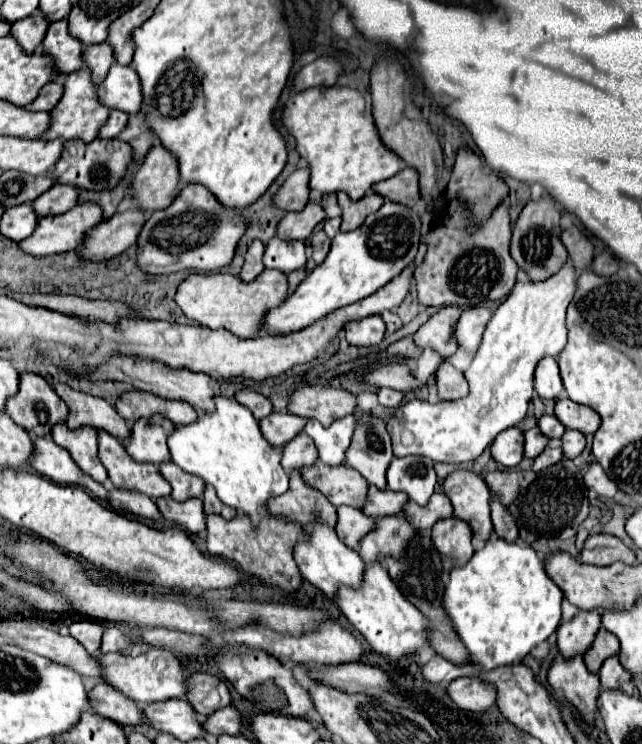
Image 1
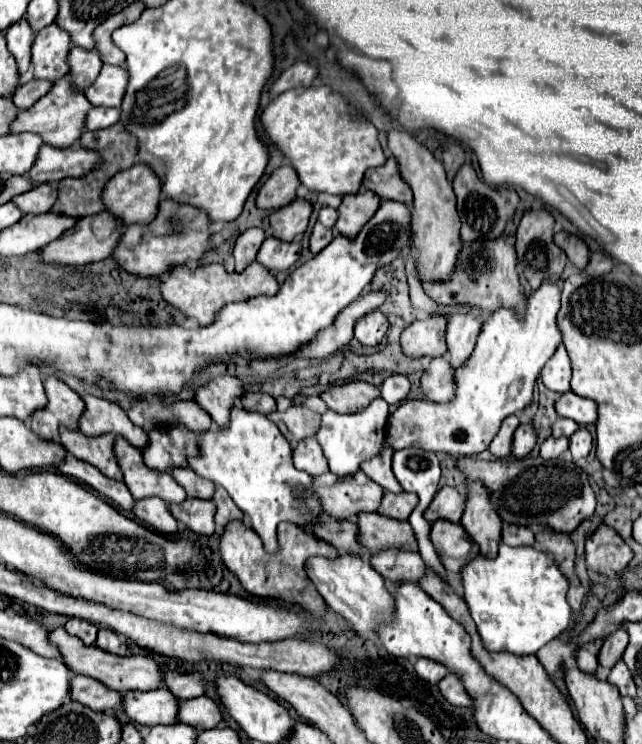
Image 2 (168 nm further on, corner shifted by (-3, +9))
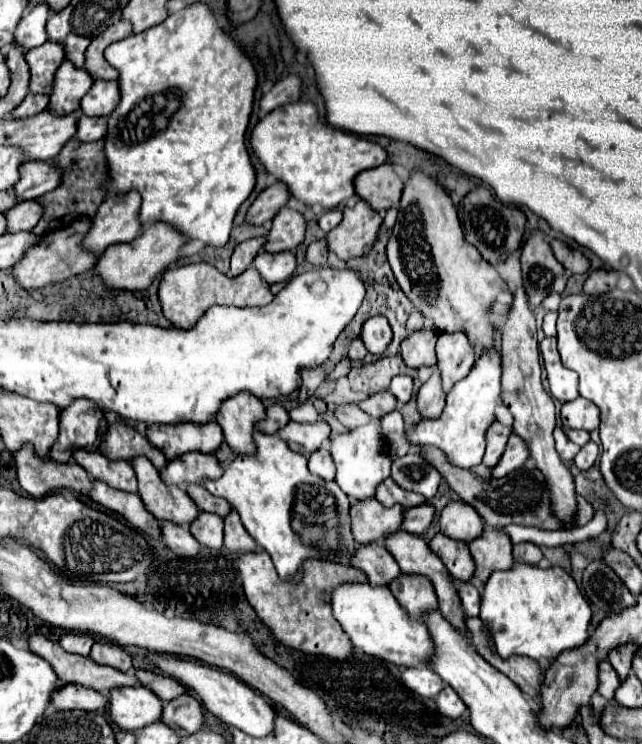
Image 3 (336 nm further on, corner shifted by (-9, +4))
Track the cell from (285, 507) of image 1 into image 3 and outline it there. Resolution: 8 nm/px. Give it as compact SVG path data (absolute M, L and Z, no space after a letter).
M378 542L360 544L354 550L350 564L354 568L366 572L370 584L388 584L400 572L400 568L394 562L394 558L390 556L390 552Z

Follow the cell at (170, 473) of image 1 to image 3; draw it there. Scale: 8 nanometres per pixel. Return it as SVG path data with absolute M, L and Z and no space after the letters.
M188 484L186 486L186 492L188 496L196 502L196 506L204 512L212 512L212 514L218 514L218 516L226 516L232 508L226 500L222 500L220 496L214 496L210 494L206 488L202 488L200 484Z

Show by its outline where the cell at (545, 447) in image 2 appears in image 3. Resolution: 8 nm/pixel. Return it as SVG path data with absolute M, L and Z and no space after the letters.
M556 428L554 438L556 438L556 452L560 454L560 458L562 458L564 462L574 460L574 456L576 456L578 450L580 450L580 446L576 446L574 442L570 442L570 440L566 438L566 434L564 434L562 428Z

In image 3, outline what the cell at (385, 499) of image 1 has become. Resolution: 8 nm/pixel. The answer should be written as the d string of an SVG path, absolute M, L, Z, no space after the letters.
M420 504L420 506L414 506L414 508L406 508L402 530L424 534L426 528L430 526L432 518L434 518L434 506L432 504Z

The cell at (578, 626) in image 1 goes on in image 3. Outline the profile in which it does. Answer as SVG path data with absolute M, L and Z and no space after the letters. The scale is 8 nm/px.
M602 660L598 666L598 694L602 694L606 700L612 700L614 692L618 688L618 682L620 682L620 678L616 676L610 662Z

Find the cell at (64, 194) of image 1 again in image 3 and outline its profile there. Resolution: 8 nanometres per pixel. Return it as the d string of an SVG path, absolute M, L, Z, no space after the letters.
M22 200L10 212L6 212L8 218L8 232L20 232L20 230L32 230L38 220L42 218L44 208L36 200Z

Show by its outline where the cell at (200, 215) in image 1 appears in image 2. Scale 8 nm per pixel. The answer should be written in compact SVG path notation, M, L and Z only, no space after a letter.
M160 199L154 221L150 221L148 225L128 225L112 257L116 259L116 263L120 263L120 267L124 267L132 275L138 277L164 275L170 269L170 265L182 265L188 259L198 261L204 255L204 251L210 249L208 227L210 221L206 219L204 213L188 205L176 203L172 199Z

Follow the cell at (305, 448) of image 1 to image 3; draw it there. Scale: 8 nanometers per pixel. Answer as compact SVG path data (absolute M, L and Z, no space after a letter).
M318 448L308 456L308 470L322 480L334 480L334 464L330 460L330 452L326 448Z

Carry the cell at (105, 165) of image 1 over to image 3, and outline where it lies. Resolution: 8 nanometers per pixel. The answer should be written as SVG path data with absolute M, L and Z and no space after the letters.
M28 160L22 164L20 180L14 192L20 200L34 200L62 184L62 168L44 160Z

